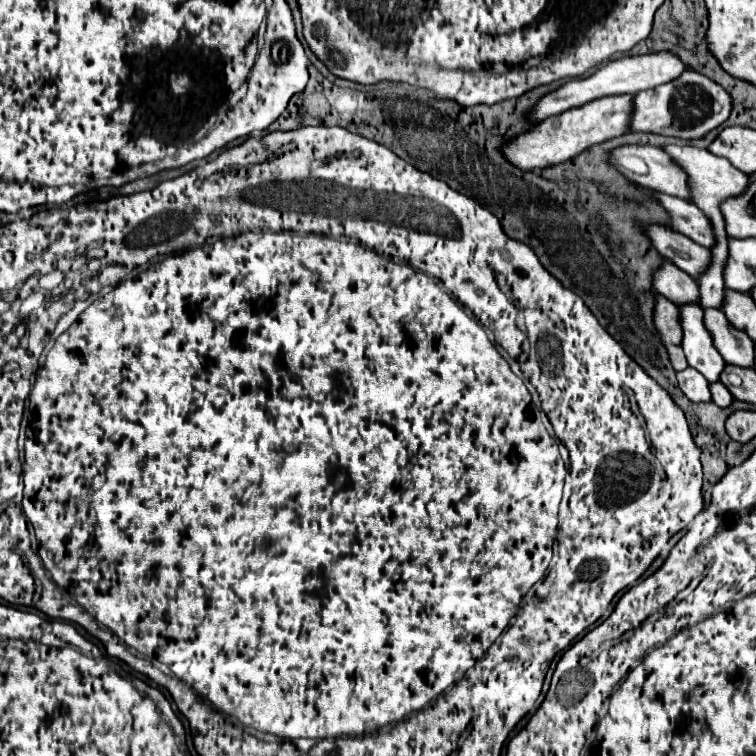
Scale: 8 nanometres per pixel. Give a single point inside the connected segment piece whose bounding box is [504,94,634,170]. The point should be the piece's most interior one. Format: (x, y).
(560, 137)

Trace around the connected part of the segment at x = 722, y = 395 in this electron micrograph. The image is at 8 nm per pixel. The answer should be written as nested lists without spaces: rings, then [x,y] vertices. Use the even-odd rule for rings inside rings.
[[[710,382],[710,392],[712,392],[712,402],[714,404],[718,404],[722,408],[730,406],[732,394],[730,394],[730,390],[722,382]]]

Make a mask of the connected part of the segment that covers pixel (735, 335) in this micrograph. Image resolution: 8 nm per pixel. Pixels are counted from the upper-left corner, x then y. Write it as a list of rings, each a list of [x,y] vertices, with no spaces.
[[[702,308],[704,326],[710,332],[716,350],[728,364],[754,366],[754,342],[744,332],[732,328],[728,318],[718,308]]]

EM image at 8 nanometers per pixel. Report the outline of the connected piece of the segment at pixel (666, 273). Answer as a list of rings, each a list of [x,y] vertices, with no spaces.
[[[664,260],[660,268],[652,272],[652,288],[672,300],[674,304],[682,304],[684,300],[688,302],[698,302],[698,284],[692,276],[682,272],[678,266],[672,262]]]

